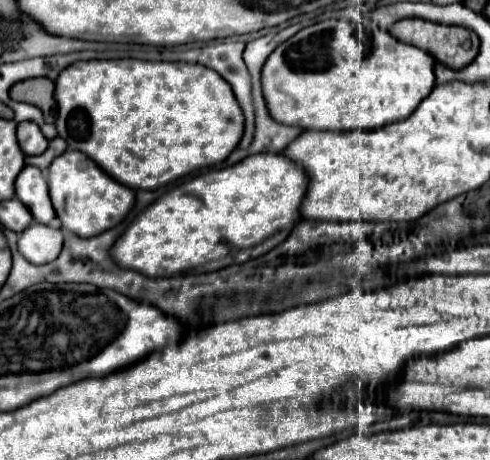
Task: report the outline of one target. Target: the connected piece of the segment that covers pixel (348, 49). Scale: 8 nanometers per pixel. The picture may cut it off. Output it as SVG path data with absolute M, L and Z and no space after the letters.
M327 19L301 29L269 55L263 67L263 91L273 119L301 129L353 131L377 129L409 117L435 87L435 59L419 47L397 41L389 31L373 27L365 33L347 19Z

